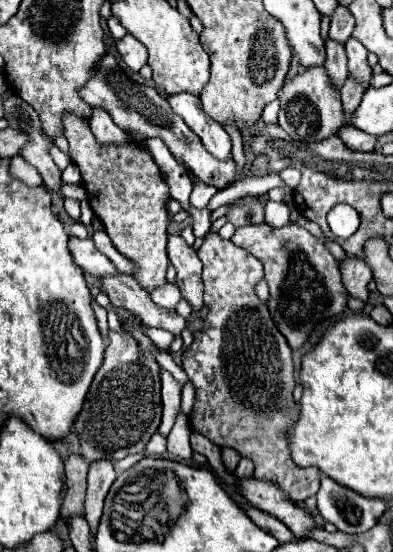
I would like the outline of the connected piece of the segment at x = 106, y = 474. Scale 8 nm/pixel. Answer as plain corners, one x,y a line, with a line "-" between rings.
97,460
89,464
87,478
87,498
85,498
85,518
91,526
91,536
95,536
95,528
99,524
99,516
103,512
103,500
115,482
115,470
111,460

